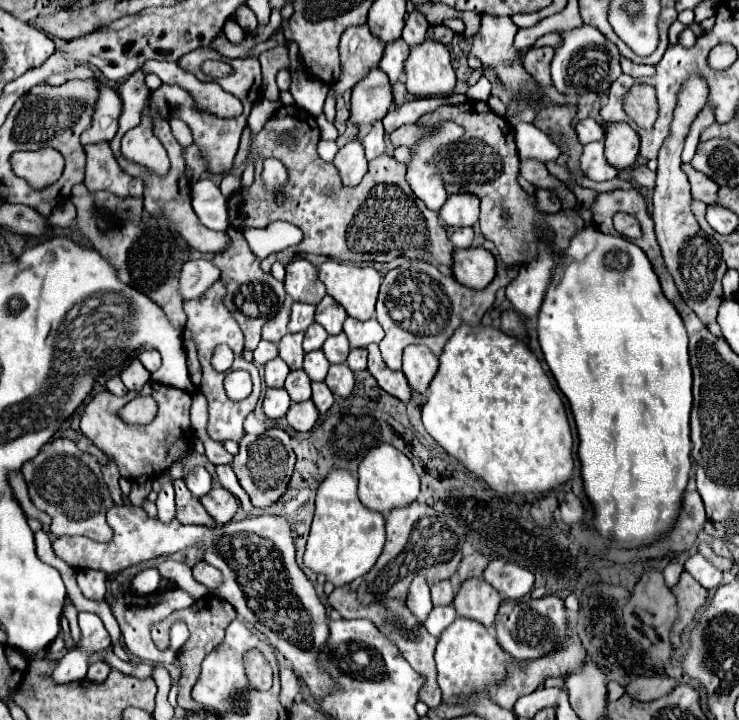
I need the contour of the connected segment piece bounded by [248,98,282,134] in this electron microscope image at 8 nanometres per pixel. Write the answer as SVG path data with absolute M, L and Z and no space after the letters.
M260 98L250 116L248 116L248 126L252 130L252 134L256 134L258 130L262 130L262 126L266 124L266 120L282 106L282 100L268 100L268 98Z

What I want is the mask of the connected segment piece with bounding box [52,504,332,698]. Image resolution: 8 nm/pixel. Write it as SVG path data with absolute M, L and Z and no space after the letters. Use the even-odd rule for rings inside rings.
M114 506L108 510L108 526L114 536L110 542L94 542L84 536L58 538L52 546L58 558L68 566L84 570L96 568L108 574L116 574L132 564L152 560L156 556L174 554L188 546L202 550L204 560L222 572L222 586L210 594L218 600L230 602L244 622L252 624L258 632L270 638L270 644L282 652L286 660L292 662L294 672L310 688L312 696L324 696L332 690L332 680L320 672L316 664L318 650L328 638L328 616L326 608L320 602L312 582L304 576L296 564L296 548L292 530L286 518L282 516L250 516L242 522L228 522L216 528L204 526L184 526L176 518L170 524L162 524L158 518L148 518L142 508ZM258 536L270 542L248 542L248 538Z

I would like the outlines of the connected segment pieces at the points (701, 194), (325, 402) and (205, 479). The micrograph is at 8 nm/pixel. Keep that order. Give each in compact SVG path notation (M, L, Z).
M682 164L682 170L684 170L686 176L688 176L688 182L690 182L690 186L692 186L692 198L694 198L694 200L700 200L700 202L704 202L704 204L716 202L718 184L716 184L712 178L708 178L708 176L704 176L702 172L694 170L690 164Z
M312 382L312 402L316 404L320 414L324 414L332 406L334 396L332 396L332 392L328 390L328 386L324 382Z
M202 466L192 468L192 470L184 476L184 482L186 482L188 490L190 490L196 498L200 498L200 496L204 496L204 494L208 494L208 492L212 490L212 476L210 476L208 470L202 468Z

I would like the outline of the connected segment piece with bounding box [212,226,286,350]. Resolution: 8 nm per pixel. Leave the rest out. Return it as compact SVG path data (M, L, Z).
M228 228L226 234L230 236L230 244L224 252L218 252L212 262L220 268L220 280L226 286L226 296L224 296L224 306L230 310L230 314L234 316L234 320L238 322L238 326L244 332L244 348L246 350L254 350L260 342L260 330L262 326L272 320L284 300L286 300L286 292L284 292L284 284L278 282L272 274L262 272L260 268L260 258L256 258L244 238L244 234L238 228Z

